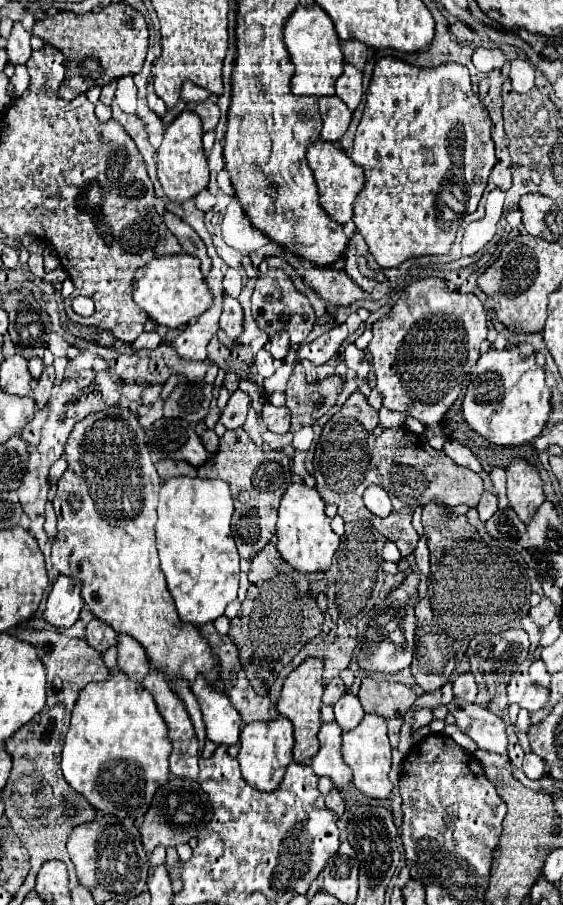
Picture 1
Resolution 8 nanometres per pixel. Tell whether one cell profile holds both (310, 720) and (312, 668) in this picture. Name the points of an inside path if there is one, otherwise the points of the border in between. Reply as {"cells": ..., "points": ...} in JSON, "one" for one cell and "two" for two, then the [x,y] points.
{"cells":"one","points":[[305,694]]}

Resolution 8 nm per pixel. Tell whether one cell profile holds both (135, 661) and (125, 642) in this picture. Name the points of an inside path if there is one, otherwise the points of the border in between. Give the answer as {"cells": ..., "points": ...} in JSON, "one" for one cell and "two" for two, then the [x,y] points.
{"cells":"one","points":[[137,657]]}

